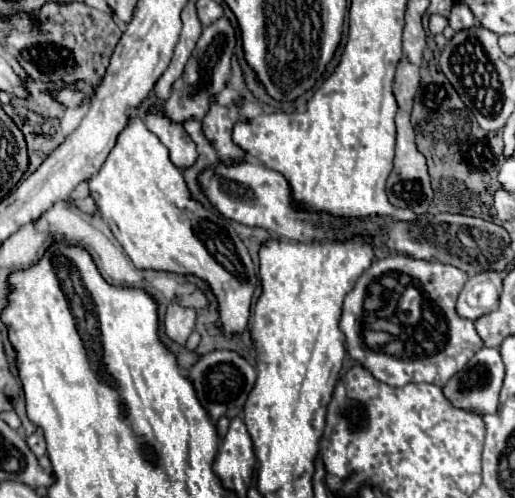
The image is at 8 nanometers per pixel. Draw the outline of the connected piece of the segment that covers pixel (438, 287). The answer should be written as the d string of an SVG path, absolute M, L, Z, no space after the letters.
M388 255L374 261L344 299L340 331L346 337L348 355L366 367L378 381L390 387L404 387L408 383L432 383L442 387L442 383L460 371L482 347L482 339L474 331L474 323L458 319L454 309L466 279L468 275L456 267L434 261L418 261L406 255Z

